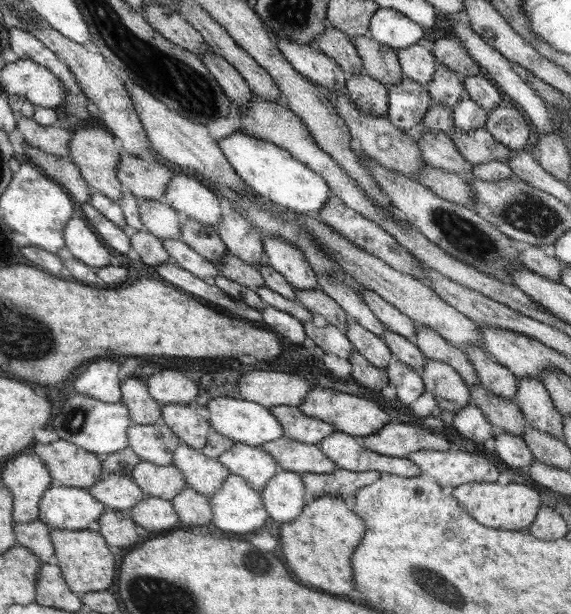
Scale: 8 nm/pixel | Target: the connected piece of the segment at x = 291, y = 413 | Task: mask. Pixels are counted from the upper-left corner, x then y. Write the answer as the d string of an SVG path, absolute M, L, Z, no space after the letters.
M279 405L269 410L277 416L284 427L284 437L298 440L300 443L317 444L336 431L333 424L306 415L298 406Z

